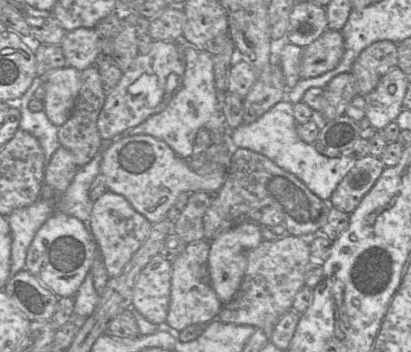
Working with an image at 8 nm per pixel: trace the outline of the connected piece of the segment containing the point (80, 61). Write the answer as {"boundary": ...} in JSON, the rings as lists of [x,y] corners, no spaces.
{"boundary":[[[77,28],[67,31],[60,47],[63,51],[67,66],[78,71],[95,65],[100,35],[95,28]]]}

